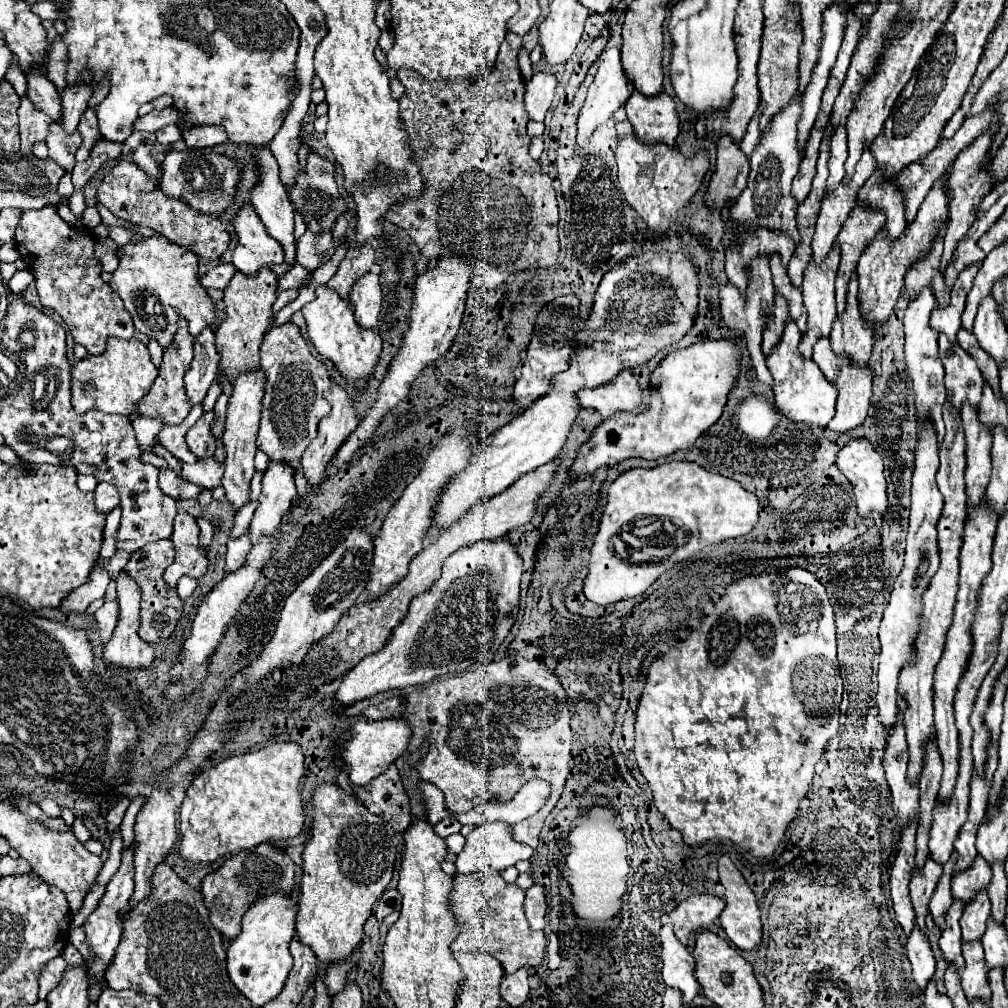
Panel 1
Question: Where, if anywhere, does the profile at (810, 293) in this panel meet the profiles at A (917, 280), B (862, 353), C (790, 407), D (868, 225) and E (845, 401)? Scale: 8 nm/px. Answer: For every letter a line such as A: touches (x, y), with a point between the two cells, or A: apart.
A: apart
B: touches (832, 325)
C: touches (800, 351)
D: touches (836, 275)
E: touches (816, 342)

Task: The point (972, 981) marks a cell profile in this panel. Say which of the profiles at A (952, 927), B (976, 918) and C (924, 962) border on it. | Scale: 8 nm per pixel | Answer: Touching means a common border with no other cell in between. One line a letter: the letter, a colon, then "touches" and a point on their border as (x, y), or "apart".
A: touches (962, 956)
B: touches (971, 940)
C: apart

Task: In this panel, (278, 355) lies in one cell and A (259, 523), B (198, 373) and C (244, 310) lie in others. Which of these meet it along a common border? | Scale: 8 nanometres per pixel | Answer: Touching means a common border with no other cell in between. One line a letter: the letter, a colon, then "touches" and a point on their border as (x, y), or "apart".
A: touches (284, 462)
B: apart
C: touches (261, 344)

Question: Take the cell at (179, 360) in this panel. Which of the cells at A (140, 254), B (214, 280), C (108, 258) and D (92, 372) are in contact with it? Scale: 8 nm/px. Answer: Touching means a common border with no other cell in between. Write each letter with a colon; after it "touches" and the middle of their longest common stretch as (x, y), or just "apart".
A: touches (176, 331)
B: apart
C: apart
D: touches (147, 392)

